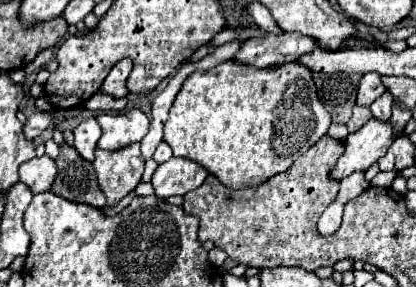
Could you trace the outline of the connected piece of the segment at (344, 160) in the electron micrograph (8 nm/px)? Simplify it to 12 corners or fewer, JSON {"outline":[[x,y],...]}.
{"outline":[[368,120],[344,140],[332,170],[342,180],[366,170],[398,136],[390,122]]}

